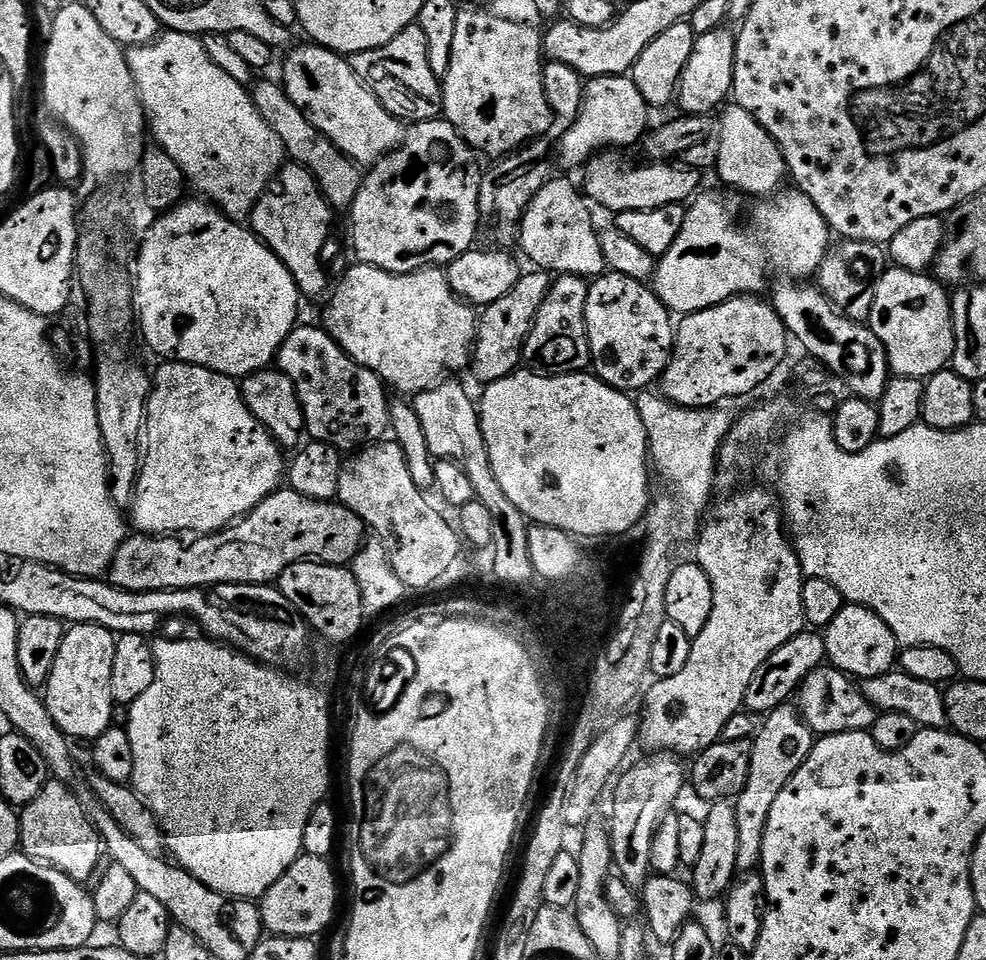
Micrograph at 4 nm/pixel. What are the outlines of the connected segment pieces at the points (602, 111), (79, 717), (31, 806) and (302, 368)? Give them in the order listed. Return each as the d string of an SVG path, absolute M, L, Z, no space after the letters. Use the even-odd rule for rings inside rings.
M631 75L626 76L598 76L589 79L584 85L584 105L575 120L567 125L564 137L560 140L560 164L564 168L583 169L588 161L601 150L625 150L639 145L644 139L645 132L649 131L648 103L642 98L642 90L634 86Z
M74 624L65 631L58 658L54 658L54 670L50 670L50 678L42 692L50 718L54 718L65 736L91 742L113 727L110 678L115 649L116 636L97 624Z
M49 782L34 802L23 805L19 817L19 847L23 855L62 870L62 874L81 882L88 882L92 875L92 879L97 875L100 856L102 860L100 836L67 783Z
M323 327L293 328L280 347L278 368L294 382L307 435L315 443L328 444L337 450L359 450L385 439L390 428L390 396L384 381L354 362Z

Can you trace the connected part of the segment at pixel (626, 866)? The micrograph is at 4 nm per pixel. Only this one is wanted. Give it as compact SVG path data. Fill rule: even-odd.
M658 752L647 758L649 760L638 761L632 769L629 767L615 781L614 791L611 793L612 863L624 882L637 890L643 888L652 872L650 846L654 844L654 834L662 821L675 809L672 807L675 806L680 791L686 788L686 768L685 765L684 768L680 765L683 763L679 759L673 758L667 752Z

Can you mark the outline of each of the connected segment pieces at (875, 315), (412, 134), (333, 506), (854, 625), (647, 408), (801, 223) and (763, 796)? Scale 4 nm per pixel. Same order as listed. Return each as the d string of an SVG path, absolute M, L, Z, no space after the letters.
M895 266L879 273L874 306L866 323L878 342L882 342L888 355L888 367L895 375L927 381L929 376L945 371L952 363L956 345L956 335L952 329L952 301L945 285L931 275Z
M443 118L435 120L422 120L413 123L407 129L404 143L399 148L395 148L388 156L383 156L381 160L377 160L371 165L372 172L363 177L358 194L354 198L350 209L352 215L352 248L356 251L355 259L362 264L369 264L375 268L381 268L387 272L418 272L421 268L430 268L433 266L447 266L453 264L454 261L462 254L473 251L476 240L476 227L481 227L480 218L480 178L482 168L476 165L477 157L464 139L456 133L454 125L448 123Z
M281 486L276 491L264 499L262 503L255 508L253 512L249 512L247 516L243 516L237 520L235 524L229 524L220 532L210 532L207 536L196 536L193 544L183 544L180 538L157 538L147 534L132 534L125 539L122 547L114 554L112 566L110 569L110 580L115 587L125 588L131 592L173 592L179 588L205 588L211 589L219 584L267 584L279 581L280 575L287 570L292 564L297 564L299 560L315 560L322 564L338 564L348 566L353 563L356 555L359 554L361 548L366 543L366 527L360 520L358 514L352 513L346 505L330 500L315 500L314 498L306 498L302 494L298 494L291 486Z
M845 603L838 618L834 618L834 622L823 629L822 635L827 663L849 678L863 682L878 678L897 667L898 645L894 634L890 626L886 626L886 622L882 622L882 618L878 618L878 614L869 608Z
M644 390L635 397L636 409L646 426L651 467L660 471L659 479L671 487L685 509L707 509L713 499L712 487L716 484L718 457L722 445L728 439L728 433L732 431L734 416L723 412L725 409L720 406L679 408L664 399L663 395L656 393L655 396L654 393L652 390Z
M781 191L757 203L760 205L752 212L752 232L747 232L736 221L735 214L728 209L728 204L722 197L697 195L687 205L682 234L678 234L678 238L674 238L674 246L670 246L670 250L666 250L666 254L659 257L654 277L656 297L673 313L687 314L718 306L722 302L734 299L735 296L763 293L763 288L769 287L768 275L772 271L781 272L784 275L781 277L792 282L815 277L816 269L822 266L830 247L830 229L818 206L810 202L805 192L791 191Z
M791 703L782 704L767 715L764 726L755 733L752 743L750 770L746 784L735 797L735 814L738 827L737 871L755 871L760 864L762 842L764 841L766 822L774 801L782 792L782 787L801 768L802 762L812 752L815 735L799 717L797 707Z

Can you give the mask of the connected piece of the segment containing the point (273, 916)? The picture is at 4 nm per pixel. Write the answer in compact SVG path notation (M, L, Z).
M302 854L294 866L290 866L274 886L270 886L258 907L265 929L271 935L316 938L331 922L336 912L336 876L328 863L325 857Z

